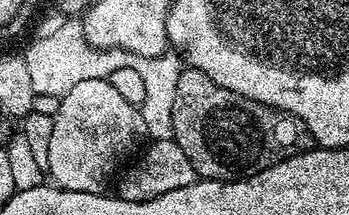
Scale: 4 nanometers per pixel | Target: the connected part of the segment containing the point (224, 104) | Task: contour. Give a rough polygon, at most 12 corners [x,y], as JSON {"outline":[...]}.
{"outline":[[184,67],[173,135],[197,178],[256,175],[258,147],[305,150],[298,115]]}

